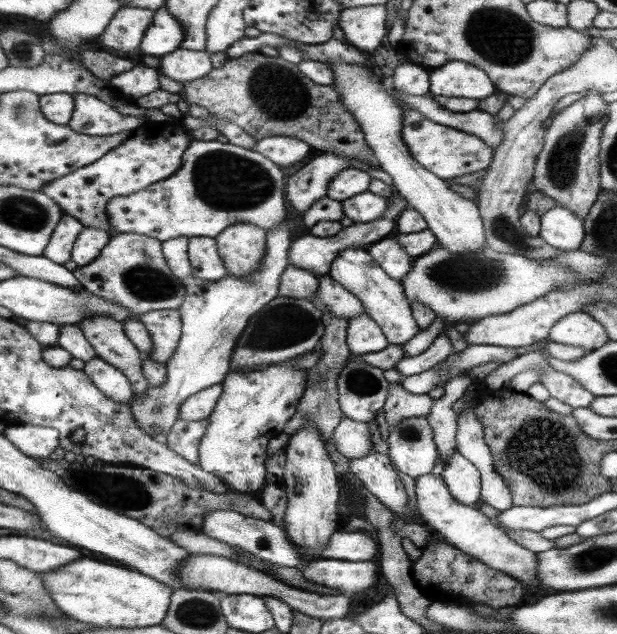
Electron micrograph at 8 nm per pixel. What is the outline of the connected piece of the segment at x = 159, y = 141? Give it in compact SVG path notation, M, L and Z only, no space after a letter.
M152 124L149 128L133 130L128 140L98 161L50 181L42 188L42 192L56 202L64 214L75 217L84 227L104 229L110 237L114 237L116 230L112 230L106 214L108 201L112 197L128 195L172 177L183 164L183 153L188 149L191 139L192 135L183 126L169 128L169 125Z

